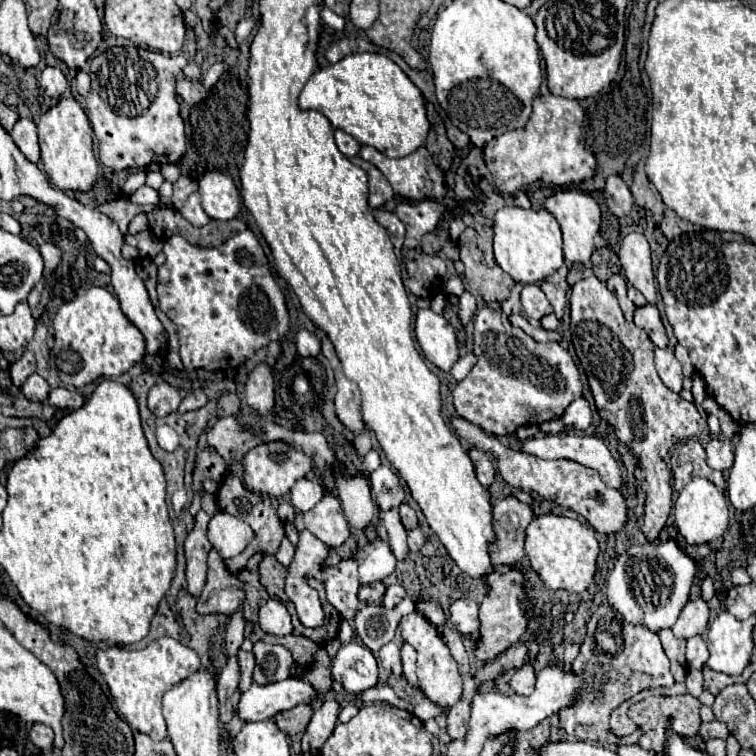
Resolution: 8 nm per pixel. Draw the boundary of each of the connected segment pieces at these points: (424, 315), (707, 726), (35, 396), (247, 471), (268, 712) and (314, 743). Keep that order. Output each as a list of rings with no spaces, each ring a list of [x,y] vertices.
[[[418,309],[414,331],[424,357],[438,369],[450,371],[458,361],[458,341],[454,327],[432,309]]]
[[[710,721],[710,723],[702,723],[700,735],[702,735],[704,741],[710,741],[710,739],[716,739],[716,737],[726,739],[730,733],[728,733],[728,729],[726,729],[724,723],[720,723],[720,721]]]
[[[32,373],[20,389],[22,389],[24,397],[28,397],[30,401],[46,401],[46,397],[50,393],[50,385],[38,373]]]
[[[272,441],[272,443],[262,443],[262,445],[252,447],[244,455],[242,467],[244,467],[244,485],[246,485],[246,489],[250,489],[254,493],[270,495],[270,497],[282,497],[292,489],[294,481],[302,479],[314,467],[314,461],[310,457],[306,457],[304,453],[288,447],[282,441]]]
[[[288,677],[284,681],[270,685],[254,683],[246,693],[242,693],[238,703],[238,715],[244,721],[264,721],[264,719],[272,719],[280,711],[316,699],[318,699],[318,691],[304,679]]]
[[[324,699],[316,709],[314,715],[302,735],[302,751],[320,751],[330,733],[334,731],[338,721],[338,703],[334,699]]]

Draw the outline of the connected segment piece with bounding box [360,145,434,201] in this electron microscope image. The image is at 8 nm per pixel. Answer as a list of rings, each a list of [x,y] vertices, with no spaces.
[[[364,145],[360,157],[382,171],[394,193],[410,201],[422,201],[426,197],[434,197],[434,189],[428,179],[428,153],[426,147],[420,147],[408,157],[390,159],[374,147]]]

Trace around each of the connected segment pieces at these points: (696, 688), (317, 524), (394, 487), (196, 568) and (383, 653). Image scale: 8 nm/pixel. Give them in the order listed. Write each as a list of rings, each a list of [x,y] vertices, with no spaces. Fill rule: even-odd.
[[[688,671],[686,673],[686,687],[692,697],[700,697],[702,693],[702,673],[698,671]]]
[[[326,493],[310,511],[304,513],[304,523],[310,533],[314,533],[332,549],[340,547],[350,535],[350,527],[342,513],[340,501],[330,493]]]
[[[380,465],[370,473],[370,487],[380,511],[394,509],[404,501],[404,487],[400,487],[398,475],[386,465]]]
[[[200,511],[196,515],[196,525],[188,533],[184,541],[184,555],[186,555],[186,579],[188,579],[188,591],[190,595],[198,597],[204,583],[206,583],[206,557],[208,551],[212,549],[208,537],[206,537],[206,527],[208,527],[210,517]]]
[[[386,643],[386,645],[380,649],[378,659],[380,659],[380,663],[382,663],[386,669],[400,673],[402,661],[400,661],[400,647],[398,647],[396,643]]]

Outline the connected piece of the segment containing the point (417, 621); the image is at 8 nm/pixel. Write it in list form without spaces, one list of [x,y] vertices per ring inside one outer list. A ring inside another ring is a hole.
[[[418,613],[404,615],[400,619],[400,631],[406,643],[410,643],[418,651],[418,663],[416,663],[416,675],[418,675],[418,685],[420,691],[434,701],[436,705],[452,707],[454,703],[460,701],[462,695],[462,677],[458,673],[456,661],[452,659],[446,643],[440,639],[436,625],[432,625],[426,617],[420,617]]]

